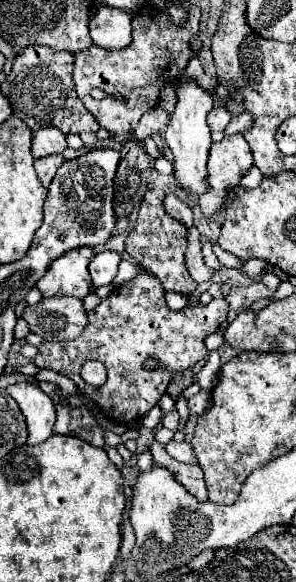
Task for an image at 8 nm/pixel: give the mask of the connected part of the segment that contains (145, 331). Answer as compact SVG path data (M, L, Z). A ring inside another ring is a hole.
M137 276L131 282L115 288L101 304L87 312L89 324L85 332L71 342L43 342L33 362L39 368L51 368L69 376L81 392L91 396L103 414L119 424L133 424L141 420L165 394L171 378L183 370L193 368L207 356L205 338L221 328L227 318L229 304L225 298L213 298L207 306L185 306L173 312L165 304L165 290L155 276ZM155 358L159 366L147 370L145 362ZM99 360L105 364L109 376L103 386L89 386L79 376L83 362Z

